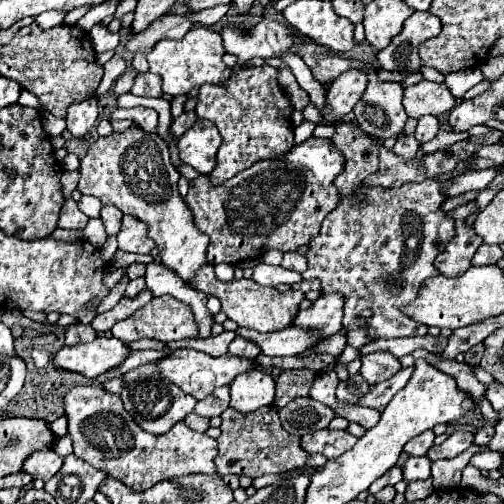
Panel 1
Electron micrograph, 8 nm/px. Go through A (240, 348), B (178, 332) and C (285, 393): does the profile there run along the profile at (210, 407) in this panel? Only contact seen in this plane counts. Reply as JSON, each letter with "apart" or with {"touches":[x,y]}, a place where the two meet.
{"A":"apart","B":"apart","C":"apart"}

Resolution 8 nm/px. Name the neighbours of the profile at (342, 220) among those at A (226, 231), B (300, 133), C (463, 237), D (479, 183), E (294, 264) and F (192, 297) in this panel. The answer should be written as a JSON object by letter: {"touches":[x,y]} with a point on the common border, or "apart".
{"A":{"touches":[324,218]},"B":"apart","C":{"touches":[448,243]},"D":{"touches":[447,188]},"E":{"touches":[307,264]},"F":"apart"}

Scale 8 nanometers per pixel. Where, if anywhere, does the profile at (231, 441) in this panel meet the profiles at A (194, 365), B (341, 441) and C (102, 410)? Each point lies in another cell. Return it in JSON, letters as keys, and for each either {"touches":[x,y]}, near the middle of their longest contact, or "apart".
{"A":"apart","B":{"touches":[302,447]},"C":{"touches":[216,456]}}

